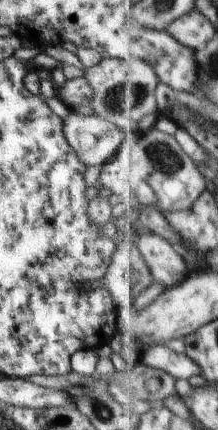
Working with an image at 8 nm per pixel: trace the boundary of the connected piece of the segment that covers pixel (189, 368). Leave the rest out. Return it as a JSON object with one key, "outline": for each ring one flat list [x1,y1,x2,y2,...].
{"outline":[[166,345,148,347,140,358,147,366,163,370,177,380,202,375,201,366,187,352,175,352]]}

